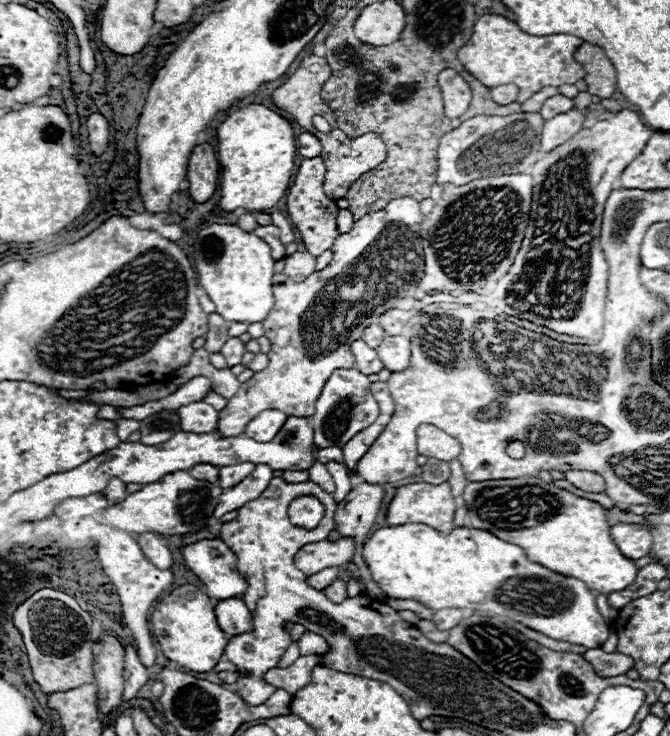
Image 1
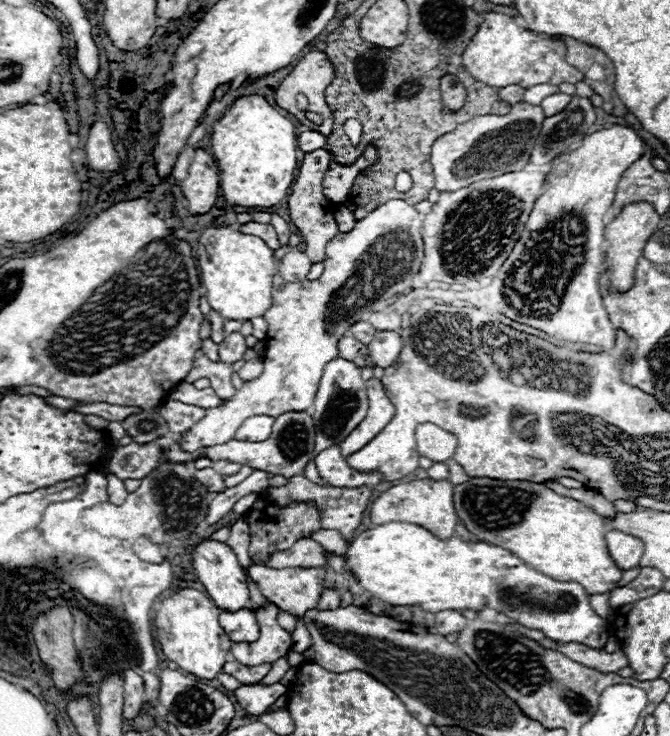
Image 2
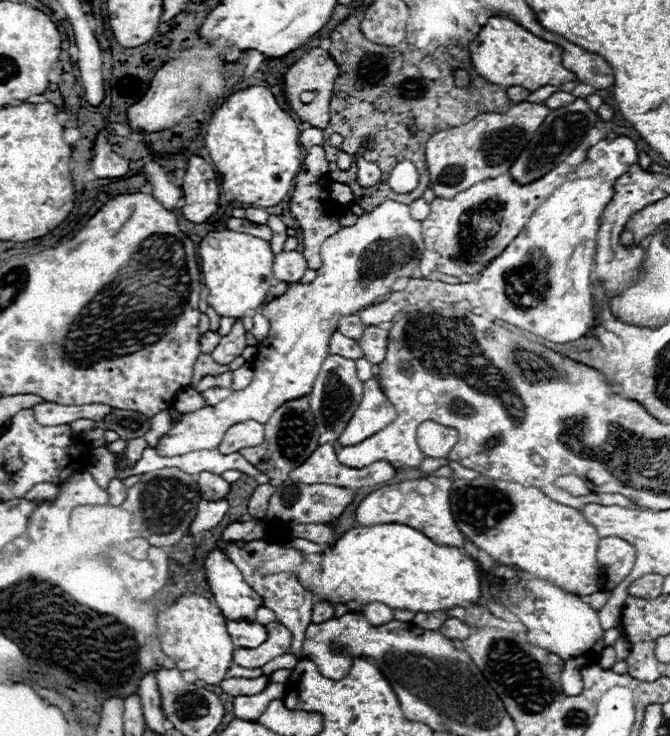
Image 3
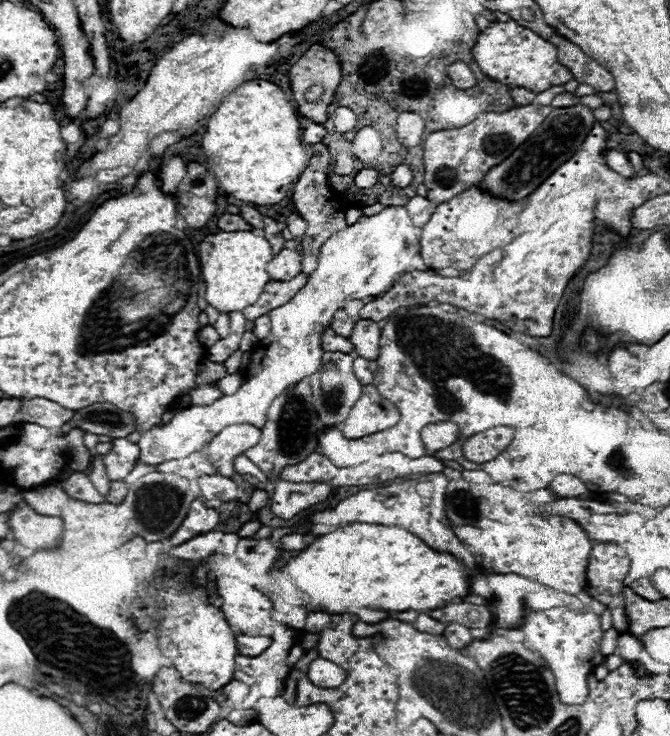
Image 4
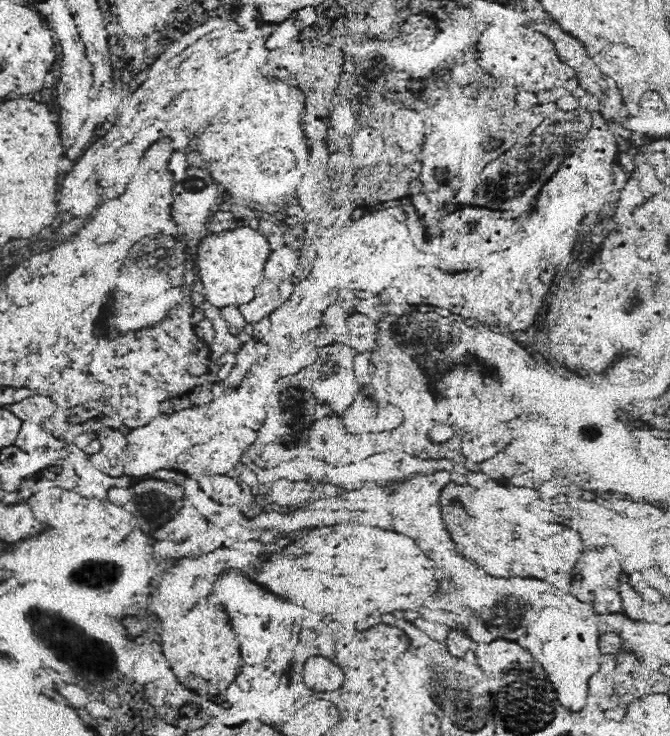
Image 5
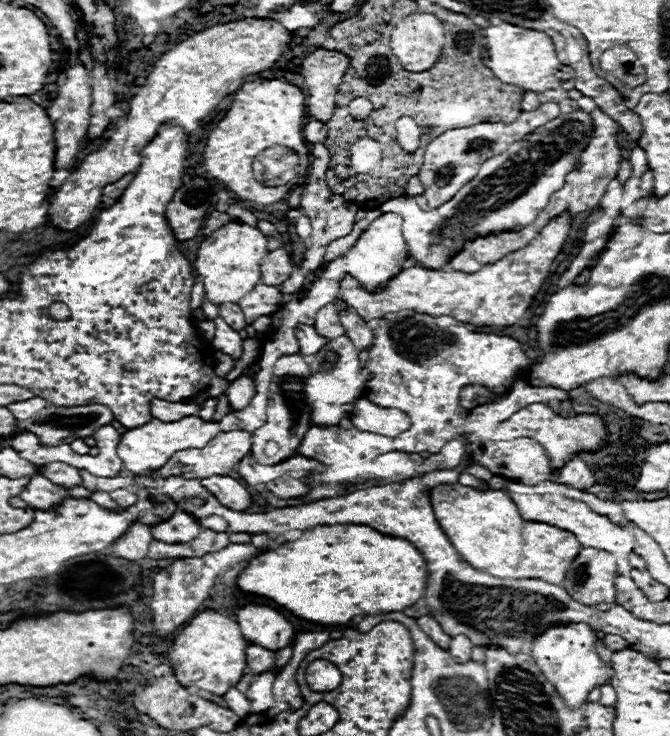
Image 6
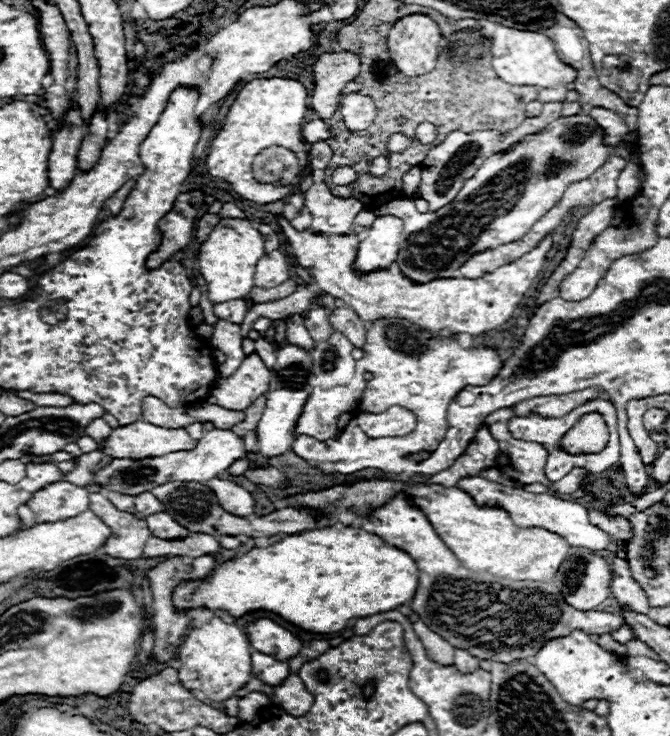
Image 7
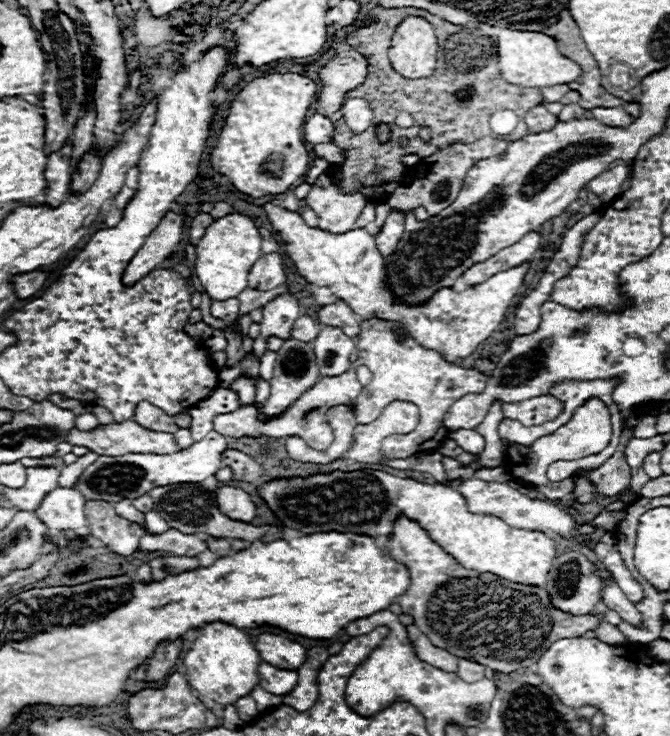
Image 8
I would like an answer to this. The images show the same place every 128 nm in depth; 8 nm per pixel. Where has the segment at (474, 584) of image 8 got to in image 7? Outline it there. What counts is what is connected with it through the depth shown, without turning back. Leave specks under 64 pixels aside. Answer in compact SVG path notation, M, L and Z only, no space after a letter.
M396 494L388 504L376 508L368 516L368 522L372 522L374 534L390 546L406 550L418 564L420 580L410 608L428 628L438 632L454 648L466 648L476 658L500 662L530 658L548 640L568 636L574 630L582 630L586 634L612 634L626 624L622 610L582 612L572 608L552 582L504 580L464 568L450 548L442 544L424 512L414 508L404 494Z

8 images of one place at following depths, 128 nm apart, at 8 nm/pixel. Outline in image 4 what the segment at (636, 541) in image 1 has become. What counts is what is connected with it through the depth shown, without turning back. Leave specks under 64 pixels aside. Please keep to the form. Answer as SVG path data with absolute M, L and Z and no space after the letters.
M602 542L594 544L592 556L588 562L588 584L592 586L592 598L606 604L612 612L614 628L624 634L628 632L628 618L624 608L620 608L622 600L612 598L622 592L622 580L626 578L630 568L630 558L618 544Z

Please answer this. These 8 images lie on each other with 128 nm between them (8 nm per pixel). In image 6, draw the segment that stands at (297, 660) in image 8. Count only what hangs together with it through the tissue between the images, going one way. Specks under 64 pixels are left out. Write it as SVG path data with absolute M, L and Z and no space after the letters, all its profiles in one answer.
M250 602L238 606L234 616L248 642L264 644L264 648L272 648L274 652L288 646L290 638L294 636L294 628L284 614L266 604Z

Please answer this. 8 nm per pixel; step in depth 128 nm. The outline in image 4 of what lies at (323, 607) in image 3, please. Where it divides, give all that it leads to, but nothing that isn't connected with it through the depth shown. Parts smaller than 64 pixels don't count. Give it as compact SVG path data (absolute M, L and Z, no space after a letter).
M310 612L308 618L306 618L304 632L320 632L328 622L330 622L328 612Z

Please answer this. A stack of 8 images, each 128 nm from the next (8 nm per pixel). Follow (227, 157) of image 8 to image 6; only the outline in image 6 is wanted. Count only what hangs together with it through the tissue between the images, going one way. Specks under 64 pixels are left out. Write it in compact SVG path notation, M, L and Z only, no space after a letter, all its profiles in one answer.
M254 80L254 82L242 84L242 88L236 90L232 106L228 108L224 118L208 134L206 148L204 148L204 166L208 174L224 182L240 200L250 200L262 206L268 206L286 198L288 192L292 190L292 184L262 186L254 178L252 164L256 154L278 144L278 146L296 150L296 154L300 156L300 162L307 162L306 166L298 167L296 177L306 173L310 160L308 158L310 150L302 136L302 128L304 128L302 122L306 120L306 110L300 112L298 108L292 108L292 106L304 106L304 94L298 86L292 86L282 80Z

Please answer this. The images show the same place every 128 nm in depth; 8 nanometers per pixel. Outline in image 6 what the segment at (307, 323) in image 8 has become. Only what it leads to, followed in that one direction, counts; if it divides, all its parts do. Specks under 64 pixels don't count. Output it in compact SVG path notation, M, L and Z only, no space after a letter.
M328 304L328 306L324 306L318 314L316 314L316 324L314 324L314 328L322 334L322 336L326 336L328 340L332 340L332 338L336 338L336 336L344 336L344 326L340 324L340 316L338 316L340 312L338 312L338 308L336 308L336 304Z

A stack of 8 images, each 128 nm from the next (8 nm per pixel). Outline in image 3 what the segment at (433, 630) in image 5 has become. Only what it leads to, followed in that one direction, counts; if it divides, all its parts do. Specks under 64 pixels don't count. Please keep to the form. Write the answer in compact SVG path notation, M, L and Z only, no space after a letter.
M418 612L416 618L412 620L414 626L420 626L420 628L432 628L432 630L438 630L440 624L442 624L442 618L436 618L436 614L424 614L424 612Z

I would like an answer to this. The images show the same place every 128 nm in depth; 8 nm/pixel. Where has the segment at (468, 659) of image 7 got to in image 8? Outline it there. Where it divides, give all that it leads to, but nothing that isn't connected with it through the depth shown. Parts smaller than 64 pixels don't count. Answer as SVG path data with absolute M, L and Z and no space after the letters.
M458 658L458 676L466 682L476 682L484 676L484 666L482 664L476 664L472 660L464 660L464 658Z

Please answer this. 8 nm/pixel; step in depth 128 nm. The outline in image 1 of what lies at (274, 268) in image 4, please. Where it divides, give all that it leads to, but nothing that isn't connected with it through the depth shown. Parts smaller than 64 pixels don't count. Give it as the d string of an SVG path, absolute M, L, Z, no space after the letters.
M294 252L286 256L286 268L284 274L292 280L300 282L306 280L316 270L316 256L310 256L308 252Z

